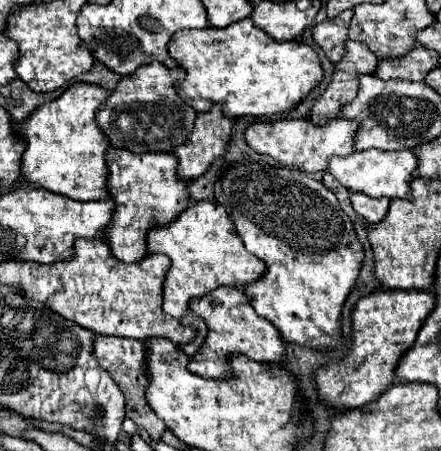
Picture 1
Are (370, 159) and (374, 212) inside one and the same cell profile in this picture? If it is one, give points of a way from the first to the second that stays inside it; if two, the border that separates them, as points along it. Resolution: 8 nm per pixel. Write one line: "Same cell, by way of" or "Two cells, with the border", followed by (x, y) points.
Two cells, with the border (350, 193), (363, 193), (367, 196), (372, 196), (375, 198), (387, 197), (390, 199)

